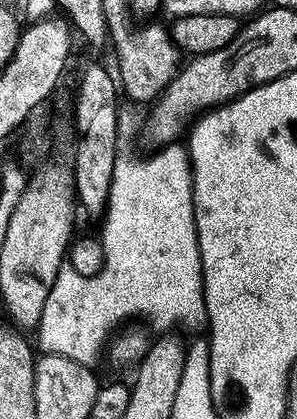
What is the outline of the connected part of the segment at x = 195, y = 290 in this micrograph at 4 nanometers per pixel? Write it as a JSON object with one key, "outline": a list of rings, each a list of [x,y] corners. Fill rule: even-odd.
{"outline":[[[125,104],[121,106],[119,113],[119,135],[116,138],[116,157],[115,163],[113,163],[113,173],[111,173],[111,185],[110,185],[110,197],[108,198],[108,207],[103,216],[102,233],[99,232],[98,238],[103,247],[103,267],[96,275],[86,276],[80,275],[78,271],[74,271],[74,267],[69,261],[62,263],[56,281],[50,289],[50,293],[45,301],[43,307],[43,313],[40,317],[40,322],[36,328],[38,339],[43,348],[41,350],[45,354],[60,355],[69,357],[72,361],[78,361],[79,364],[86,364],[91,366],[95,364],[99,353],[103,352],[107,341],[111,338],[111,335],[123,324],[124,322],[133,320],[132,317],[146,317],[150,321],[149,328],[156,333],[166,333],[172,329],[176,323],[191,323],[194,327],[203,328],[208,321],[208,310],[205,305],[205,291],[204,291],[204,270],[201,268],[201,255],[197,245],[197,229],[196,222],[193,217],[193,201],[192,201],[192,176],[191,176],[191,164],[187,155],[187,150],[178,143],[167,144],[165,147],[159,148],[156,155],[152,157],[146,157],[139,159],[134,153],[134,147],[132,141],[137,135],[139,129],[141,132],[144,115],[139,111],[139,106],[133,104]]]}

